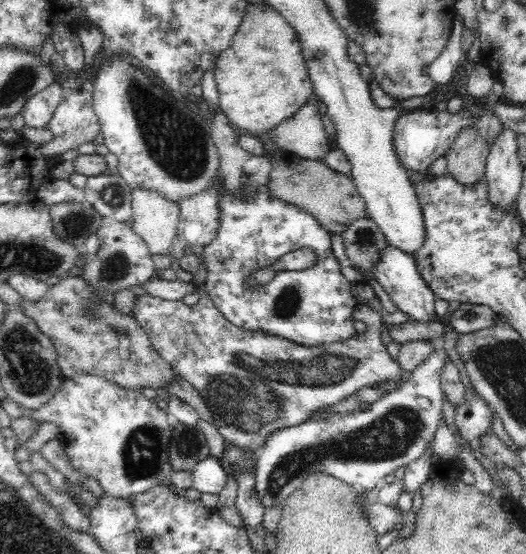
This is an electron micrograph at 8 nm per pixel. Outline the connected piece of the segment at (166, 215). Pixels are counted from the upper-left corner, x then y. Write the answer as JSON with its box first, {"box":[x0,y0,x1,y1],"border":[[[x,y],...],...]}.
{"box":[132,189,179,256],"border":[[[134,189],[132,194],[132,229],[148,245],[150,256],[170,255],[176,236],[179,206],[164,201],[154,191]]]}

